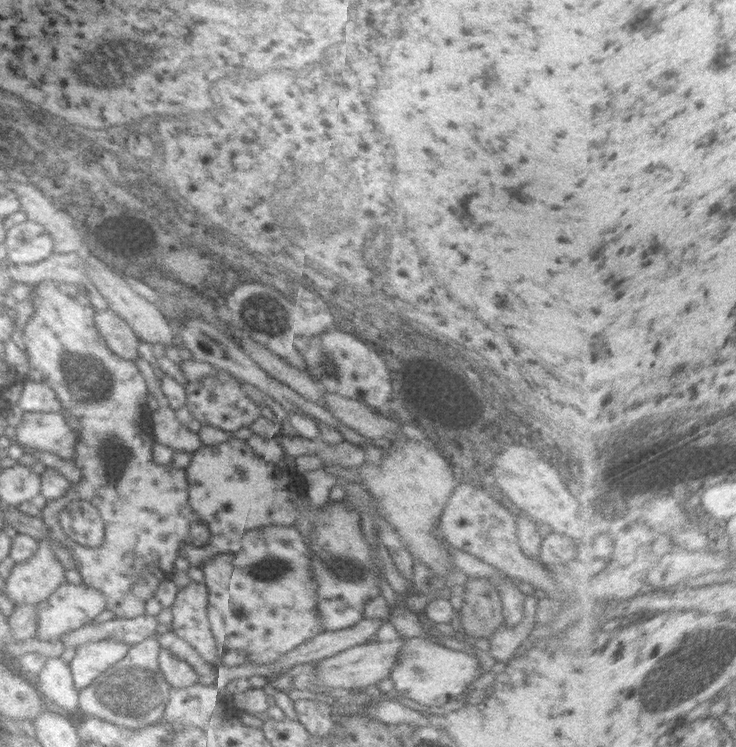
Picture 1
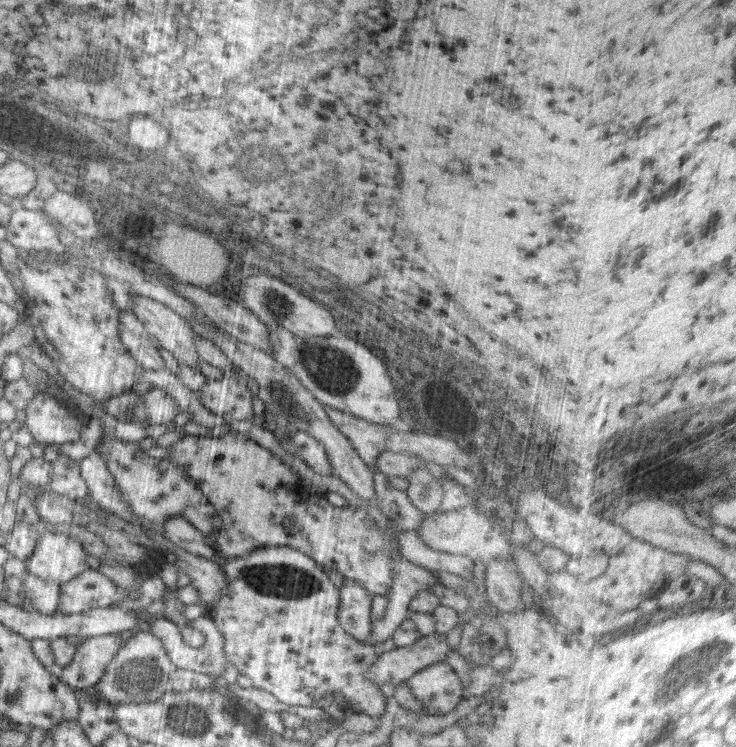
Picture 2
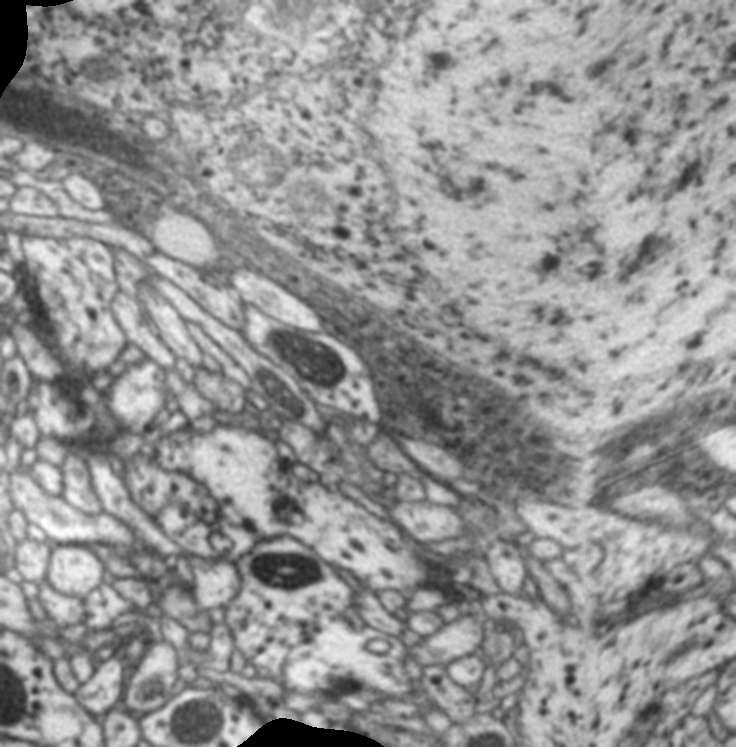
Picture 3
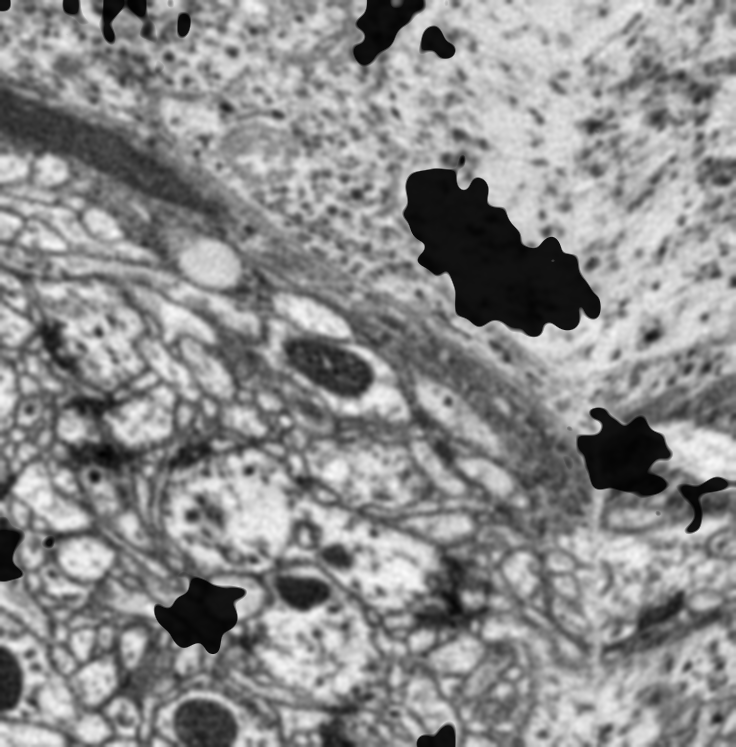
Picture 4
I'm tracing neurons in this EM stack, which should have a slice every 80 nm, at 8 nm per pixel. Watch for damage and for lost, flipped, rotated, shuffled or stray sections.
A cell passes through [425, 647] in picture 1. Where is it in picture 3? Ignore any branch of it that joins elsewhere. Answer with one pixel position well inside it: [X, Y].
[467, 672]

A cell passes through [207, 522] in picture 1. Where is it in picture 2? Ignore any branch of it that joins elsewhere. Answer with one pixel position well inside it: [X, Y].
[262, 503]

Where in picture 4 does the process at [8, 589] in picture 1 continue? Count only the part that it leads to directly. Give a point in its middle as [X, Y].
[87, 558]

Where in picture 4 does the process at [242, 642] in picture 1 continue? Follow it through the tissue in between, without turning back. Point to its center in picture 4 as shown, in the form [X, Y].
[313, 637]

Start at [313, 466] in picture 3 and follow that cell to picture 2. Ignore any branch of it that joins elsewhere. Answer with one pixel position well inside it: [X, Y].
[307, 448]

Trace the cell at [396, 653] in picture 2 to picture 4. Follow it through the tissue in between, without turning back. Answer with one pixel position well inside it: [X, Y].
[464, 654]

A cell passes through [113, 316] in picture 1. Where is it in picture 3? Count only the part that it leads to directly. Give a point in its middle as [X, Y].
[126, 310]

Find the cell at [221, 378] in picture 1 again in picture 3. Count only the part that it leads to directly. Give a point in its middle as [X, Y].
[226, 394]

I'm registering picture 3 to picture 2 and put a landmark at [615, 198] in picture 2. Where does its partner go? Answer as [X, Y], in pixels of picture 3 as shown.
[632, 190]

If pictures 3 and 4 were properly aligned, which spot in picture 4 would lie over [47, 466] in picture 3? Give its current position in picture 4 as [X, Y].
[57, 468]

